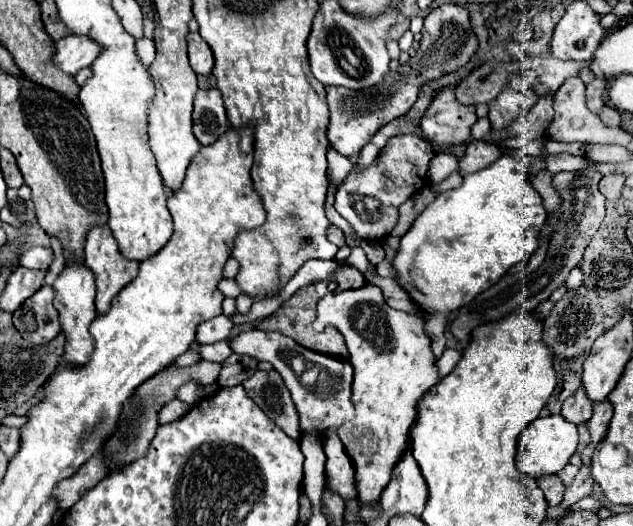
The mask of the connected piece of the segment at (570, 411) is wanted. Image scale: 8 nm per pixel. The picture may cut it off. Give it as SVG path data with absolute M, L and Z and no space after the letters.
M580 388L578 392L574 392L568 400L564 400L560 414L562 414L568 422L572 422L572 424L576 424L576 426L578 426L578 424L584 424L584 422L592 416L592 402L588 400L584 388Z

